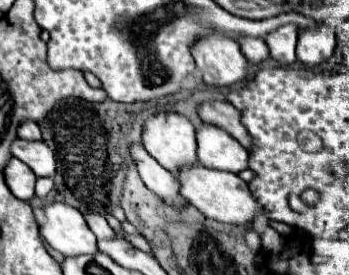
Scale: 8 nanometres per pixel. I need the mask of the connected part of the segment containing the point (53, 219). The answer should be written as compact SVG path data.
M54 202L44 208L43 214L45 220L39 222L39 234L51 248L59 250L63 256L97 252L97 240L79 210L64 202Z

